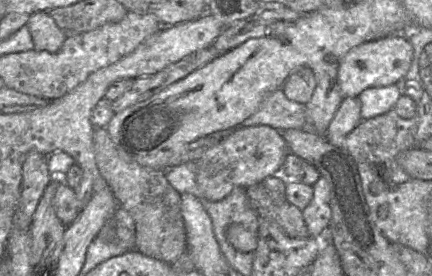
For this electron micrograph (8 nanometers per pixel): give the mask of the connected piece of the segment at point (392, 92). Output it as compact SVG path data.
M397 85L364 90L358 97L361 119L368 120L388 113L400 98Z

